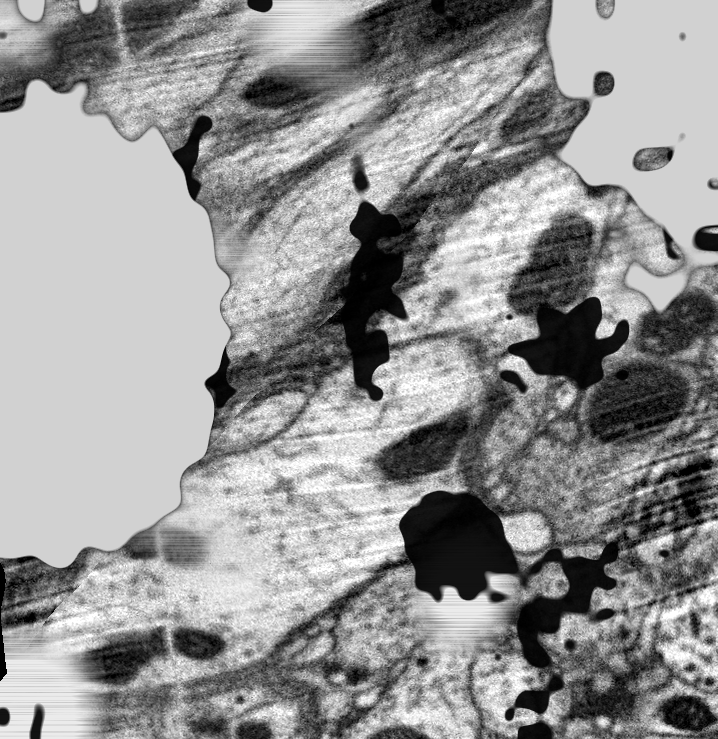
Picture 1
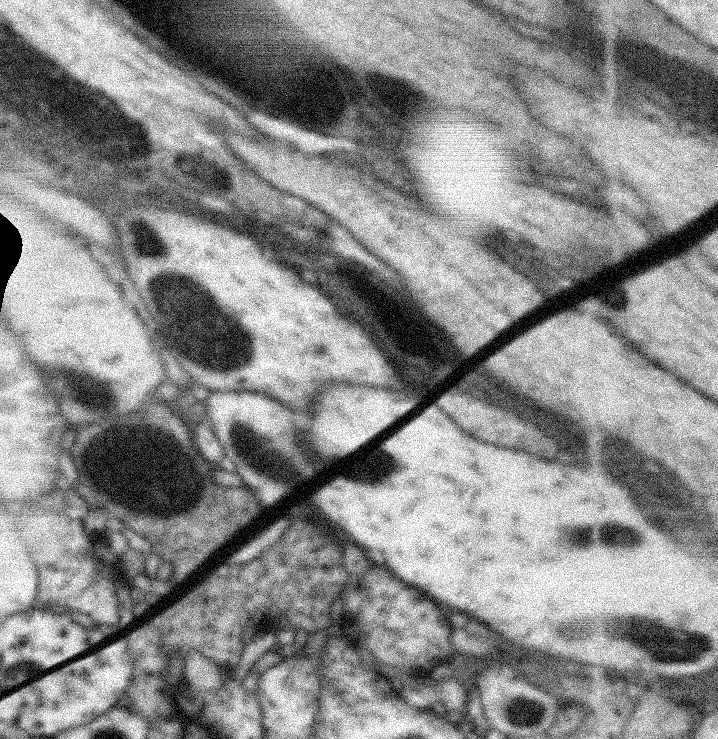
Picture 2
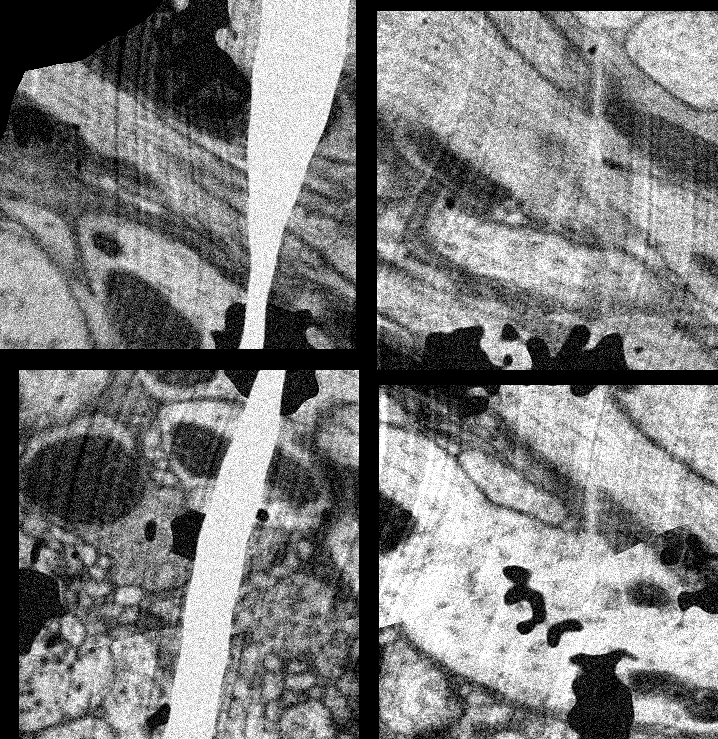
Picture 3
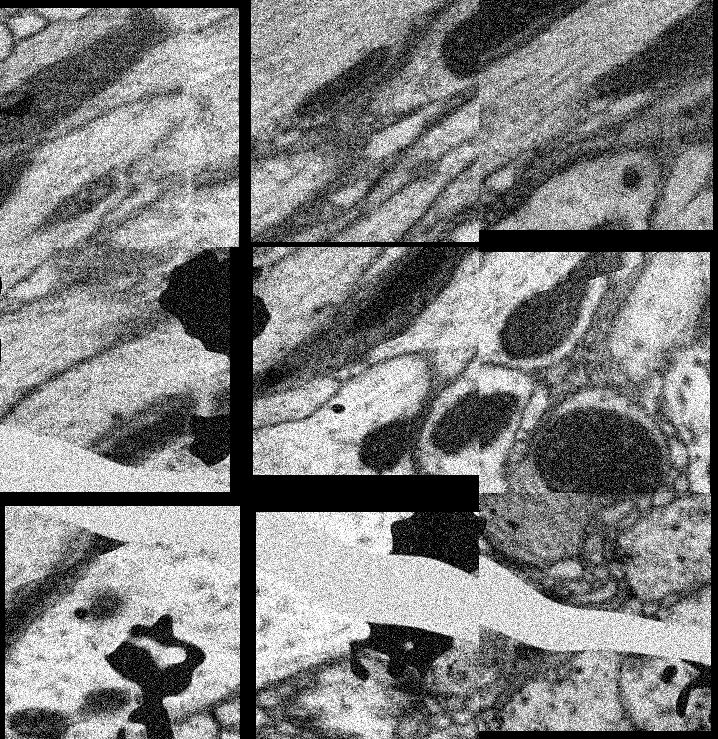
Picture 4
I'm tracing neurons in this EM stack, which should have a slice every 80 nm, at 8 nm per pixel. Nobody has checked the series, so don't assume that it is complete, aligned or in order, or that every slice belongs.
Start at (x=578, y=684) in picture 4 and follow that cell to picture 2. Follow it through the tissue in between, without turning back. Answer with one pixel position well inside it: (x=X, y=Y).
(x=178, y=719)

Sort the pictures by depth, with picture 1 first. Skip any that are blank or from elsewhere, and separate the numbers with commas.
1, 2, 3, 4

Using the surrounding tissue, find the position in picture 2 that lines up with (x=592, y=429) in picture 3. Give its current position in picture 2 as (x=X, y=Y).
(x=588, y=355)

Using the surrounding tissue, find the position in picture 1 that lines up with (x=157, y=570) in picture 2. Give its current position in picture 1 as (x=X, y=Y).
(x=639, y=497)

